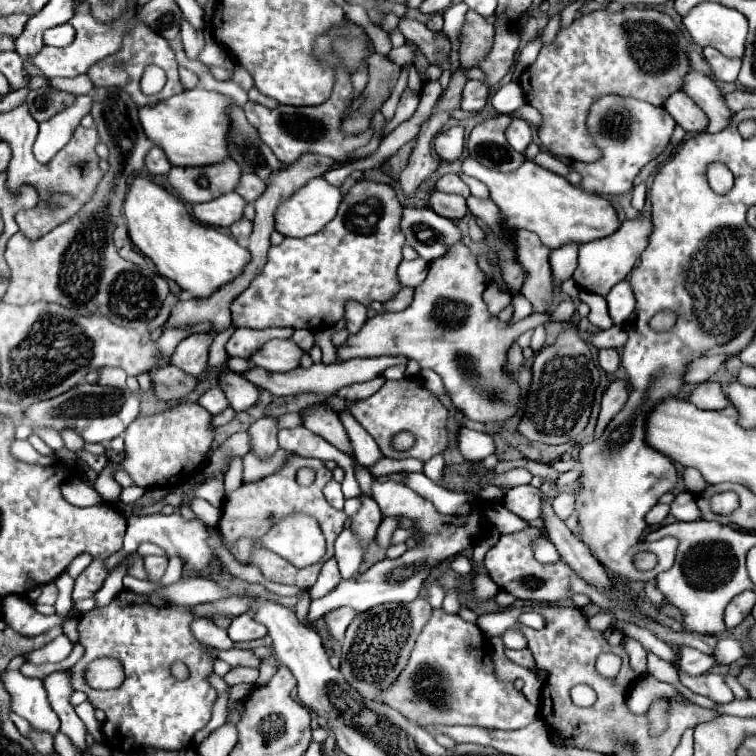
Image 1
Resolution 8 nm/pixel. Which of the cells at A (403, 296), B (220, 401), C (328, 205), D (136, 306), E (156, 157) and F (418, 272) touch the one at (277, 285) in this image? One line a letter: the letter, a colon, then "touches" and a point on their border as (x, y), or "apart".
A: touches (393, 296)
B: apart
C: touches (321, 228)
D: apart
E: apart
F: touches (396, 274)

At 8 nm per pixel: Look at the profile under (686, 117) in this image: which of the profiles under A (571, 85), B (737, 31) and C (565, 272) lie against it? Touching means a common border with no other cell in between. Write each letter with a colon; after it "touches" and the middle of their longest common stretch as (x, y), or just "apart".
A: touches (670, 94)
B: apart
C: apart

